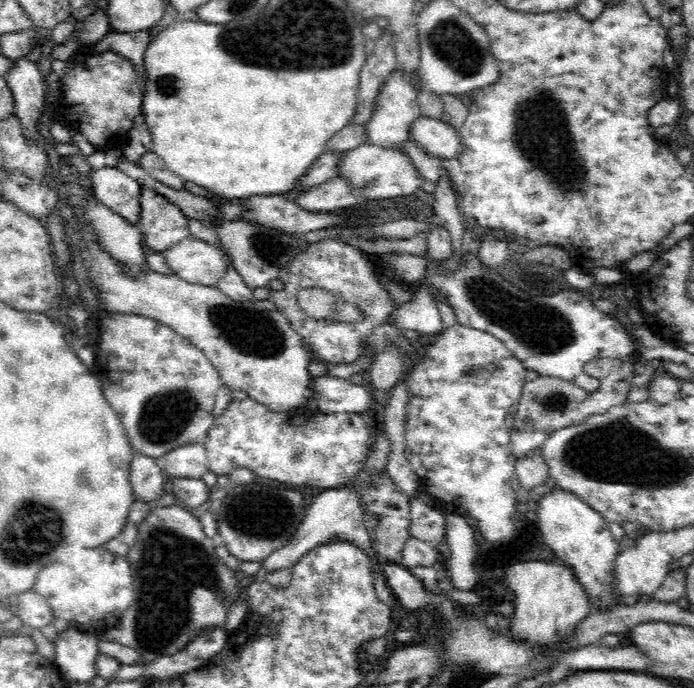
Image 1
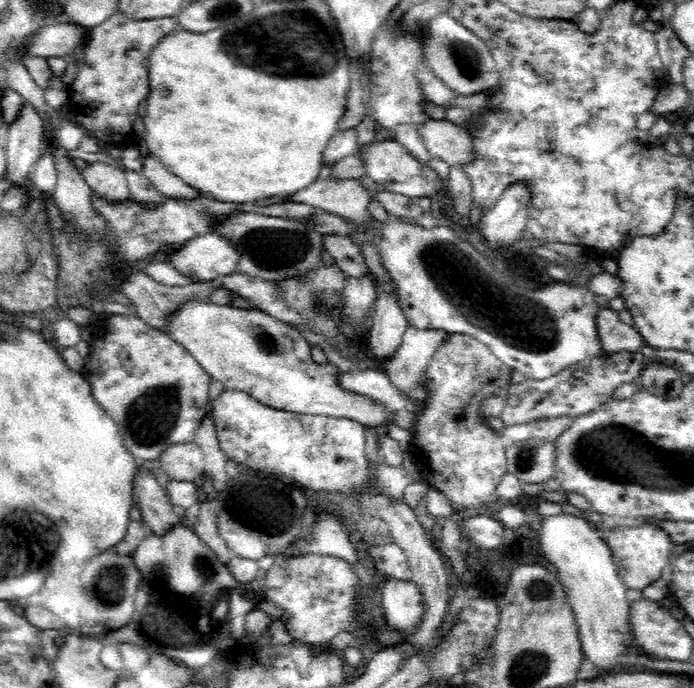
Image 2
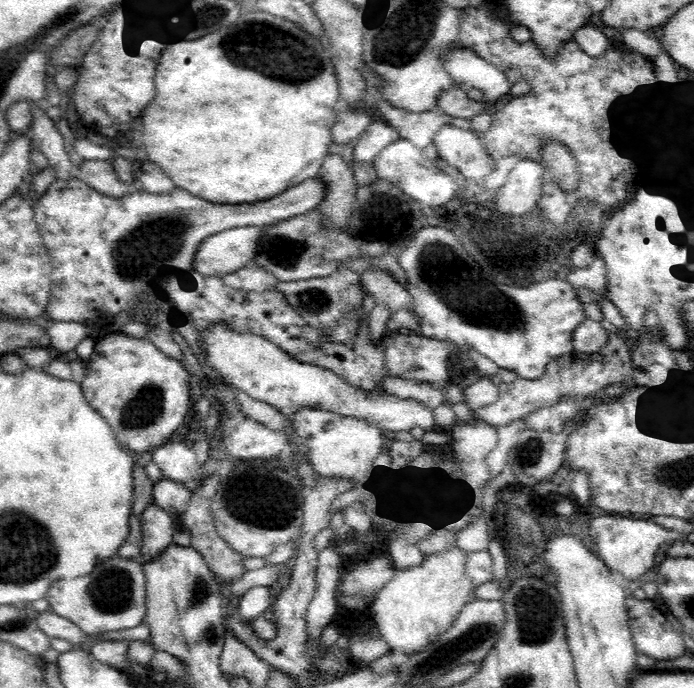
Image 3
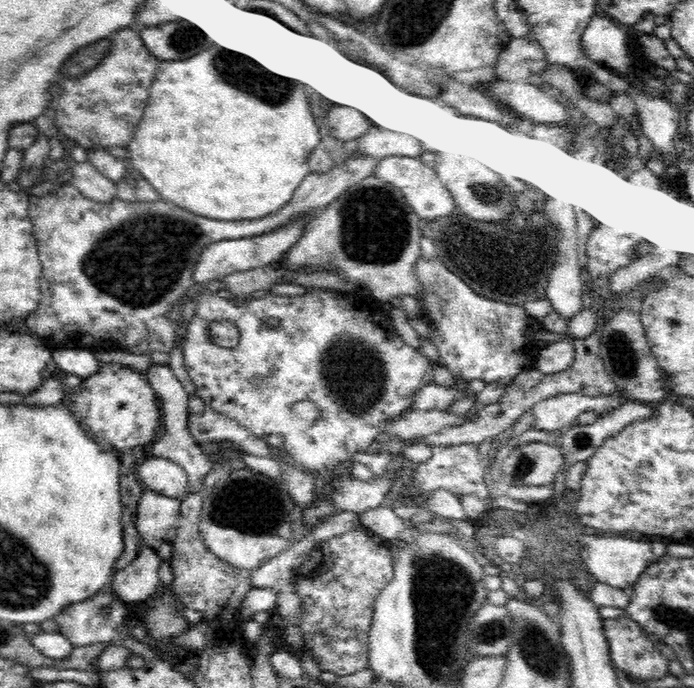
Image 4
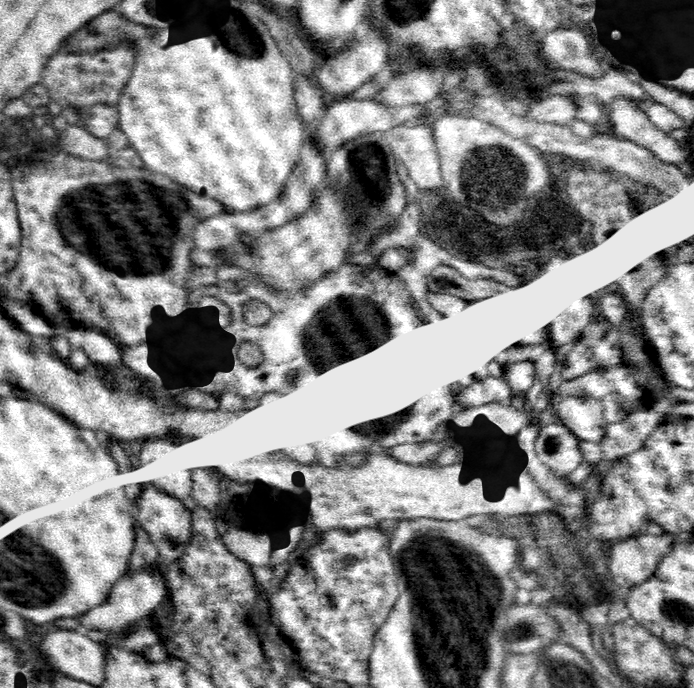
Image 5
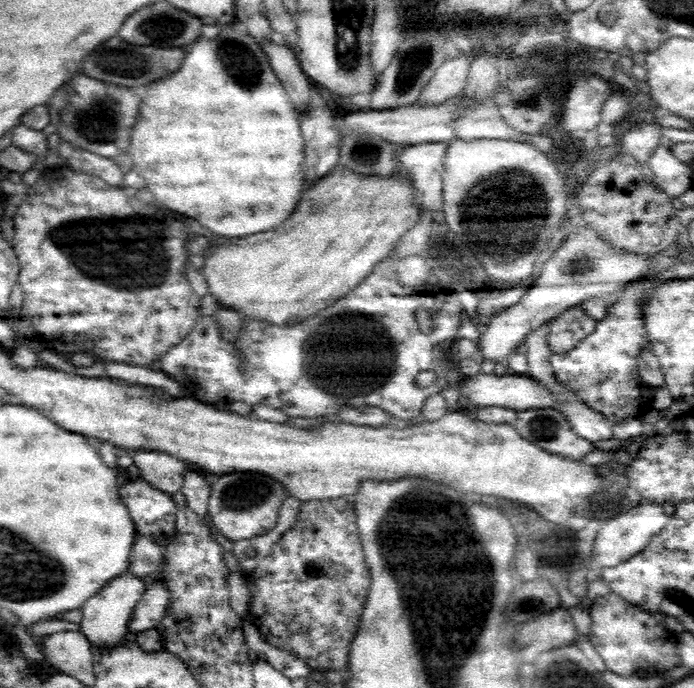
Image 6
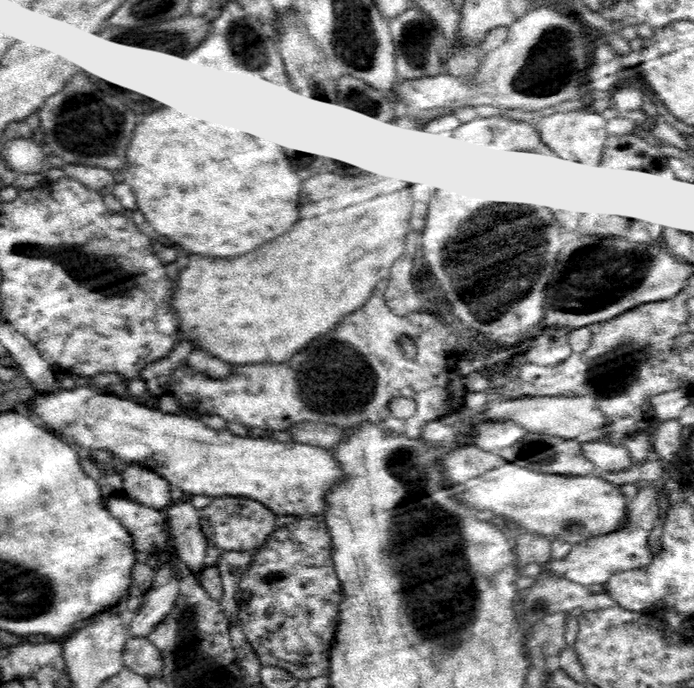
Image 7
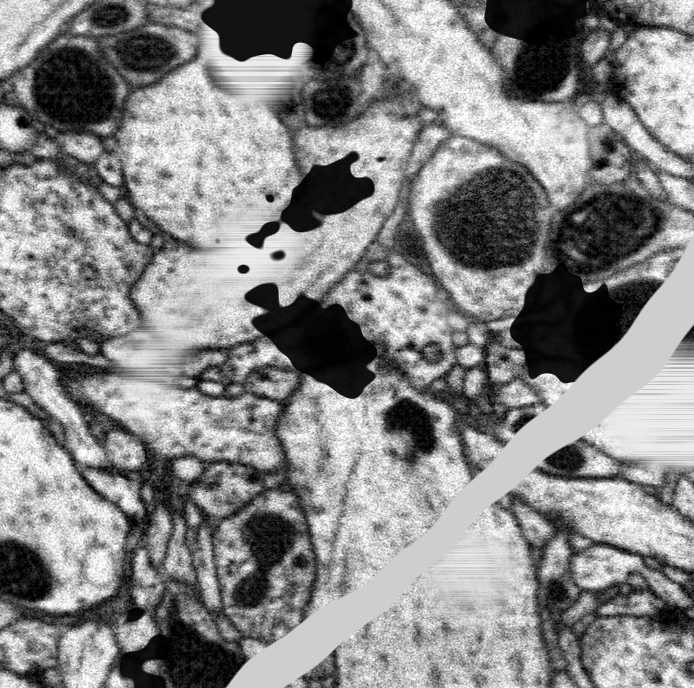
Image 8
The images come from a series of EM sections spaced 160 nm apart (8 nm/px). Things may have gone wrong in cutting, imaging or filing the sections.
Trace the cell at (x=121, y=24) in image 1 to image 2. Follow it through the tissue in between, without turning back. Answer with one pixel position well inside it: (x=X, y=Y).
(x=155, y=0)

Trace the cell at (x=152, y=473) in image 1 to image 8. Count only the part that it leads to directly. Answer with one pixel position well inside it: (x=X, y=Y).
(x=87, y=654)

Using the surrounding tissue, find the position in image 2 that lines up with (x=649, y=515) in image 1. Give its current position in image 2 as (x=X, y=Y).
(x=649, y=515)

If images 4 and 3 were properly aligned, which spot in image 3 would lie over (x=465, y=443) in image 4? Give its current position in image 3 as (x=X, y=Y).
(x=476, y=421)

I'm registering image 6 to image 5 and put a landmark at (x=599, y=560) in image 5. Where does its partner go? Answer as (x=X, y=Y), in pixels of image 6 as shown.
(x=590, y=541)

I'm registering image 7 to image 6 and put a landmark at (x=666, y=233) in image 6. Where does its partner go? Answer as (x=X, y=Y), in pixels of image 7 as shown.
(x=659, y=255)

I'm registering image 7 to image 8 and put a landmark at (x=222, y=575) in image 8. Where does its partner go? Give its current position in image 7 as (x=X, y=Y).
(x=233, y=601)

